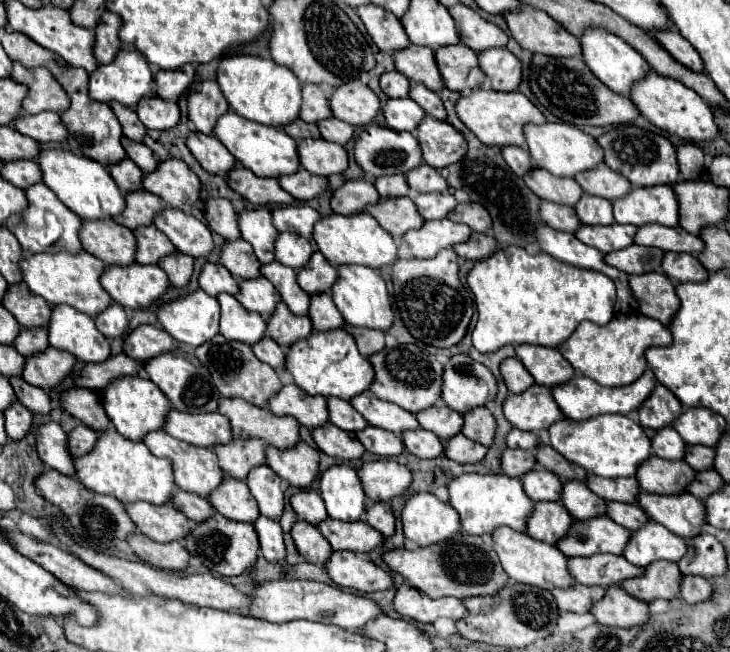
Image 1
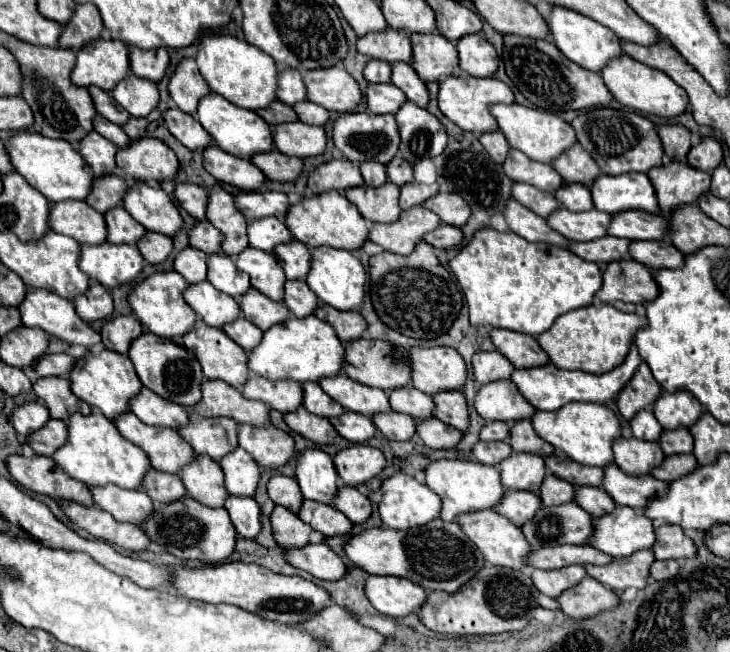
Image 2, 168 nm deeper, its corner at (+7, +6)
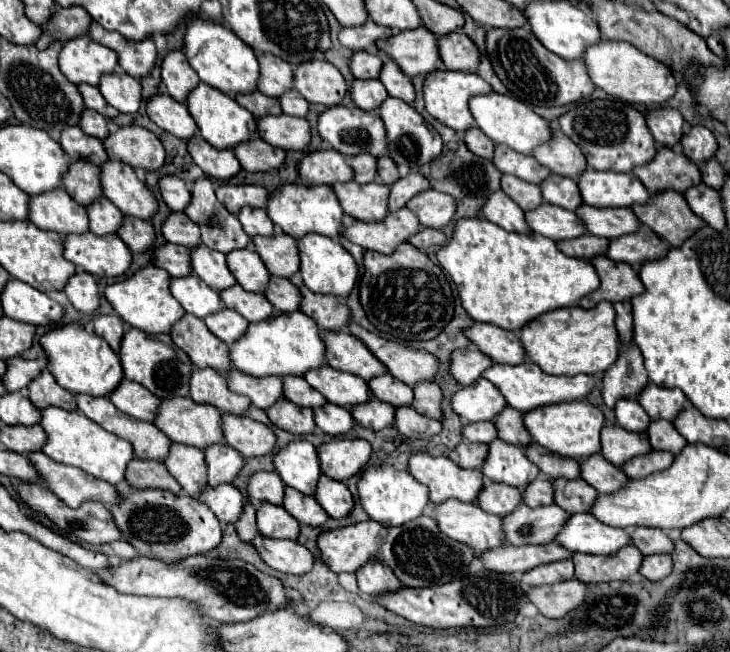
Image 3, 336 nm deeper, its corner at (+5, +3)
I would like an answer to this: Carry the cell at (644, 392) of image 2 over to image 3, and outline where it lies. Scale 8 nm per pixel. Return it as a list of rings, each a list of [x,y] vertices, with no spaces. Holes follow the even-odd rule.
[[[621,345],[619,357],[611,369],[603,373],[603,401],[609,409],[615,407],[615,401],[621,397],[635,397],[639,387],[647,383],[647,371],[643,365],[643,357],[637,345]]]

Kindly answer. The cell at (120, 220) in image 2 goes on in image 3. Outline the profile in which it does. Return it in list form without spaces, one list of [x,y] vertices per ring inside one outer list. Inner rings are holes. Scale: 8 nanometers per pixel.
[[[99,197],[97,203],[91,203],[85,207],[89,217],[89,231],[95,235],[107,235],[117,233],[119,223],[123,221],[123,213],[105,197]]]

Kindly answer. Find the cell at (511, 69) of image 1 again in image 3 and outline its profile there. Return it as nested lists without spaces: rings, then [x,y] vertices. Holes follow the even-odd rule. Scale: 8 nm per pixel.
[[[455,31],[451,35],[439,37],[437,51],[439,51],[441,61],[445,63],[447,69],[451,69],[451,71],[477,71],[479,49],[463,31]]]

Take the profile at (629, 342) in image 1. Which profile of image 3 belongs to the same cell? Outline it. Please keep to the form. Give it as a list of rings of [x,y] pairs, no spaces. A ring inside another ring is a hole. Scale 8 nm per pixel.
[[[603,301],[593,309],[581,307],[563,307],[527,323],[519,331],[527,359],[539,365],[549,375],[577,375],[577,373],[603,373],[609,369],[619,355],[619,333],[615,329],[615,311],[613,305]]]

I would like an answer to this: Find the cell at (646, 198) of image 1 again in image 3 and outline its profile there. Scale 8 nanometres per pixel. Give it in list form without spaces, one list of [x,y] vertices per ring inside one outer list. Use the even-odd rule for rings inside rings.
[[[585,169],[577,185],[583,203],[593,207],[631,207],[649,199],[649,191],[633,173]]]

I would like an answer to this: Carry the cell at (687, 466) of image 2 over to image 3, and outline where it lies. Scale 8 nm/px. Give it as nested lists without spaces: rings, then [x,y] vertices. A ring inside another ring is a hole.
[[[651,451],[651,455],[639,455],[639,459],[631,459],[631,463],[623,463],[623,473],[631,479],[641,479],[645,475],[667,469],[673,463],[673,455],[669,451]]]

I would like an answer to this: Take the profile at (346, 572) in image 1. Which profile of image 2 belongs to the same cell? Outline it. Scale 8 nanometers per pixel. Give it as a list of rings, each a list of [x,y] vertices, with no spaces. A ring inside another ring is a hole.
[[[325,542],[307,544],[305,548],[289,548],[285,550],[285,558],[295,568],[305,570],[319,580],[341,580],[349,574],[345,562]]]

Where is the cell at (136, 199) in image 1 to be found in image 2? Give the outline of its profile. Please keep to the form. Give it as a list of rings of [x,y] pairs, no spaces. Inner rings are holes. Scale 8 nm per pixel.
[[[111,174],[111,176],[97,178],[95,184],[93,184],[93,190],[91,190],[89,198],[87,198],[87,202],[97,212],[105,214],[105,212],[109,212],[115,206],[121,206],[121,200],[123,200],[127,188],[129,186],[127,186],[127,182],[121,176]]]

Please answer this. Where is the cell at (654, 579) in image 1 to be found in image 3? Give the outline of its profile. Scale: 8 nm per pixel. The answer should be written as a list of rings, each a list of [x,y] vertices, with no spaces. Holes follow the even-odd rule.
[[[627,545],[615,555],[585,555],[575,553],[575,577],[583,583],[603,583],[603,581],[625,581],[631,573],[639,571],[643,555],[637,547]]]

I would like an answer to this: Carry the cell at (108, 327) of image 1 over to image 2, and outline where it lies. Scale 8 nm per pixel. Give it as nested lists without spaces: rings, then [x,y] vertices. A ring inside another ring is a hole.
[[[91,280],[89,290],[83,296],[77,296],[73,300],[77,314],[85,322],[95,322],[95,320],[107,320],[113,314],[113,298],[111,294],[95,280]]]

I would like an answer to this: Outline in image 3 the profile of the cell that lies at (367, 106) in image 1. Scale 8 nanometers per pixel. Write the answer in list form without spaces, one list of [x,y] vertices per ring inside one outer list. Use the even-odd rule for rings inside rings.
[[[323,59],[301,63],[293,71],[293,85],[309,103],[319,103],[325,107],[339,105],[347,95],[347,83],[339,69]]]

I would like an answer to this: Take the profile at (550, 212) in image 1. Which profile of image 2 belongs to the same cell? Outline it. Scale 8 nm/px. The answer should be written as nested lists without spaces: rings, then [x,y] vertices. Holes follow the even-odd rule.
[[[515,182],[513,186],[513,198],[517,202],[521,202],[525,208],[533,210],[535,214],[547,218],[551,216],[551,212],[555,212],[559,208],[557,204],[557,198],[553,194],[547,194],[547,192],[541,192],[529,184],[521,184],[521,182]]]

